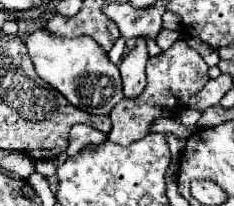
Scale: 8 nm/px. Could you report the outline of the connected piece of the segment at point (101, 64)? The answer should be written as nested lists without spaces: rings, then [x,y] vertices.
[[[39,28],[25,38],[25,44],[35,64],[35,72],[53,88],[57,88],[79,110],[89,114],[109,114],[113,106],[123,100],[119,70],[93,38],[53,36],[47,28]]]

